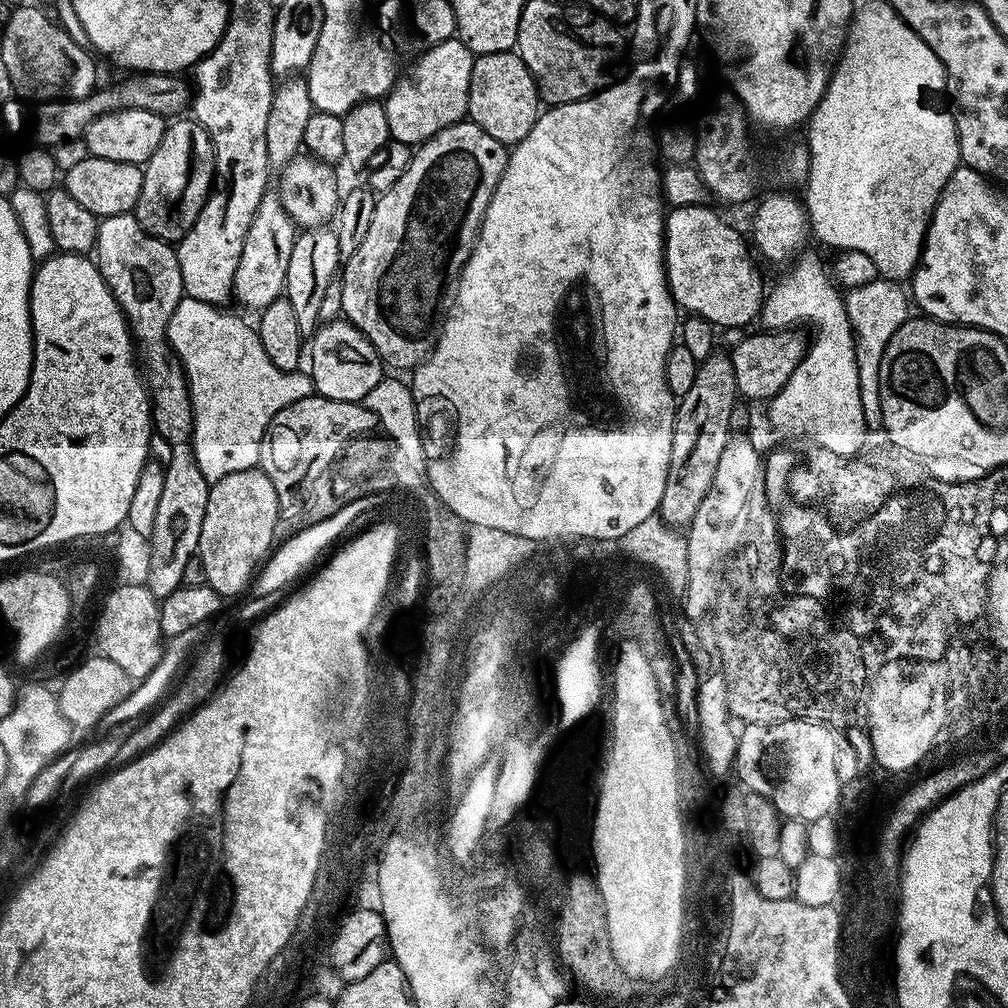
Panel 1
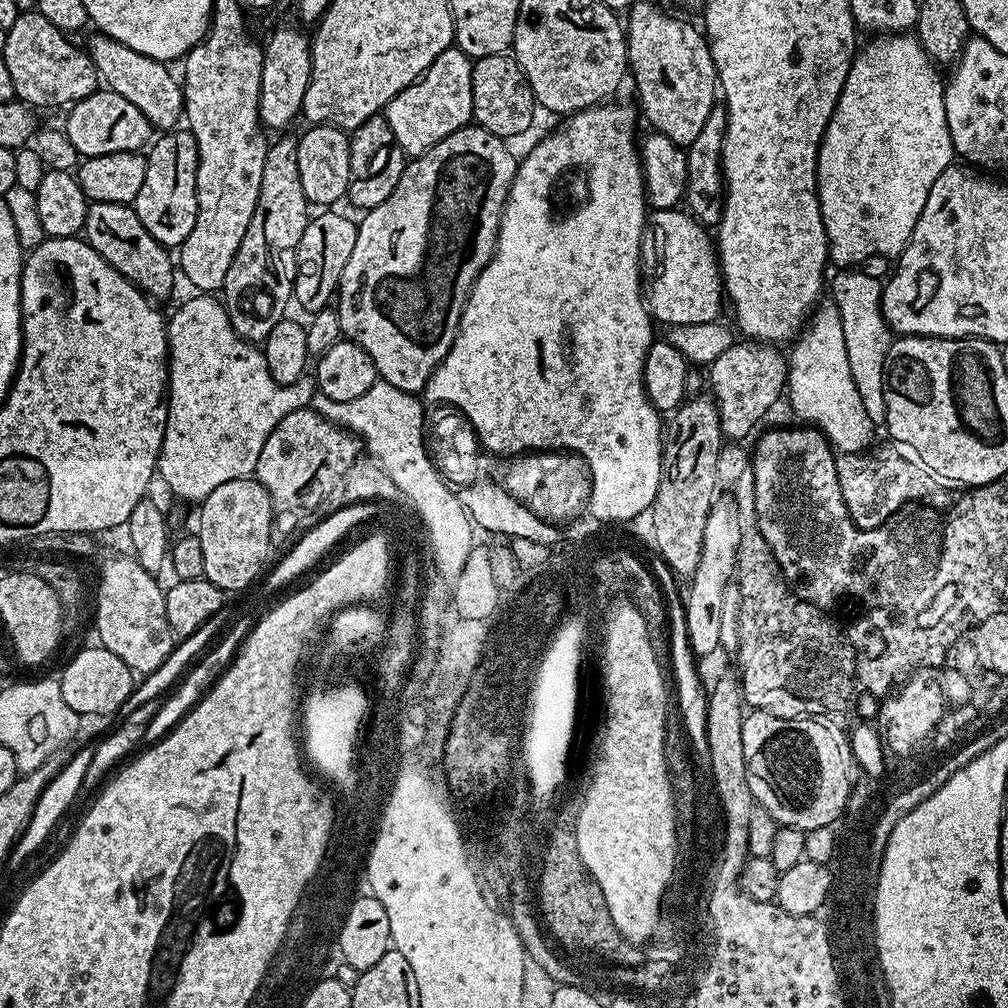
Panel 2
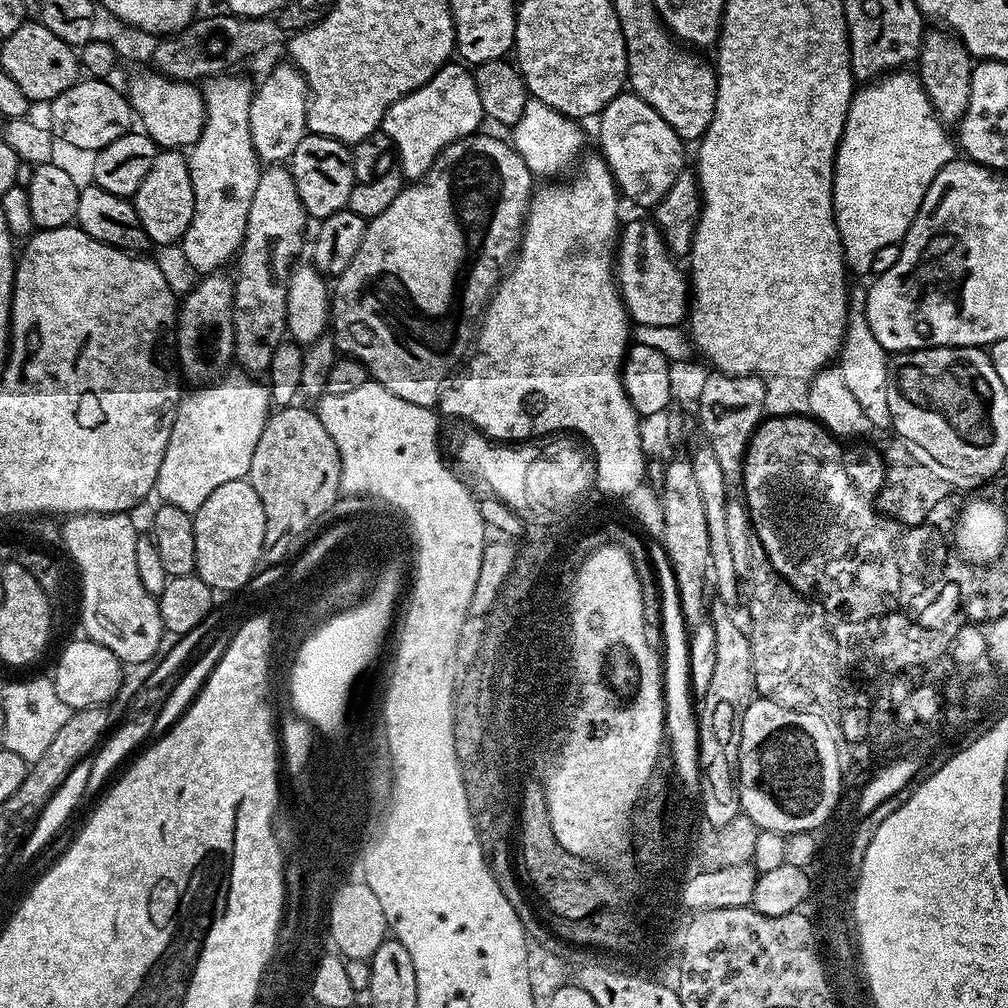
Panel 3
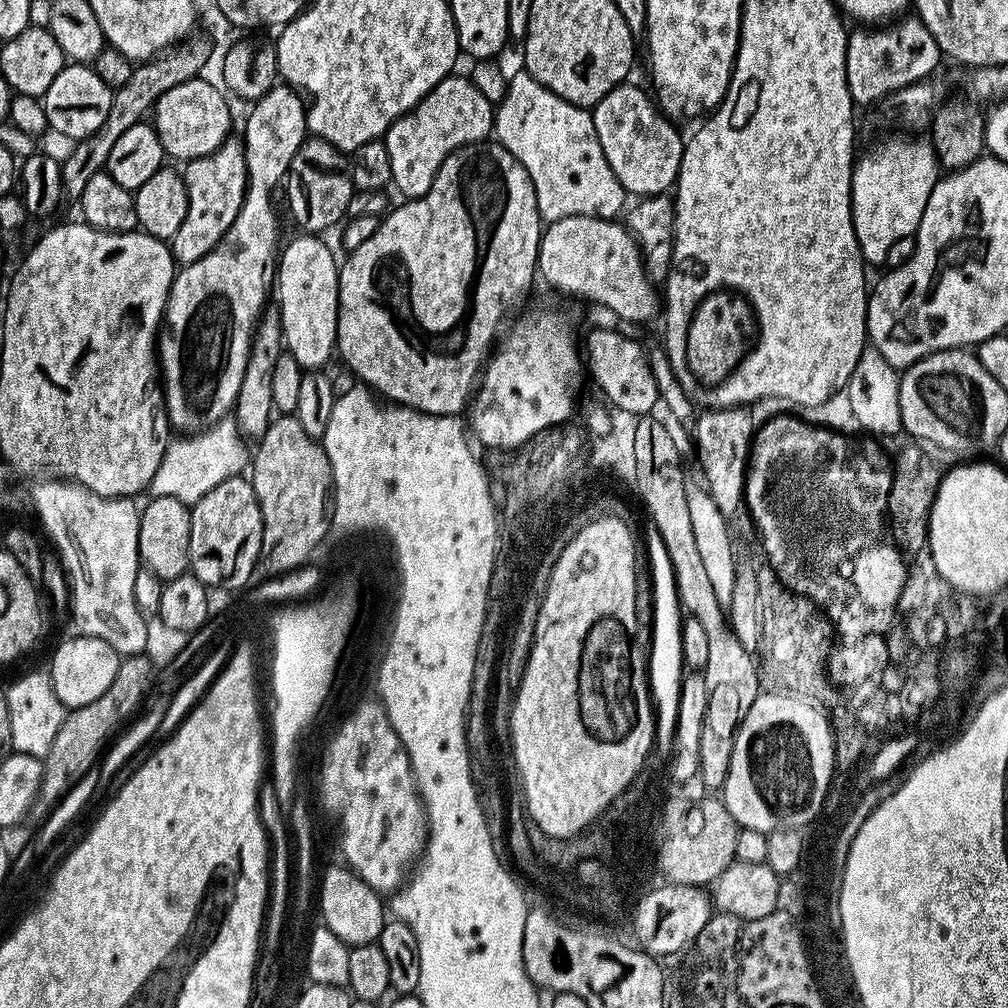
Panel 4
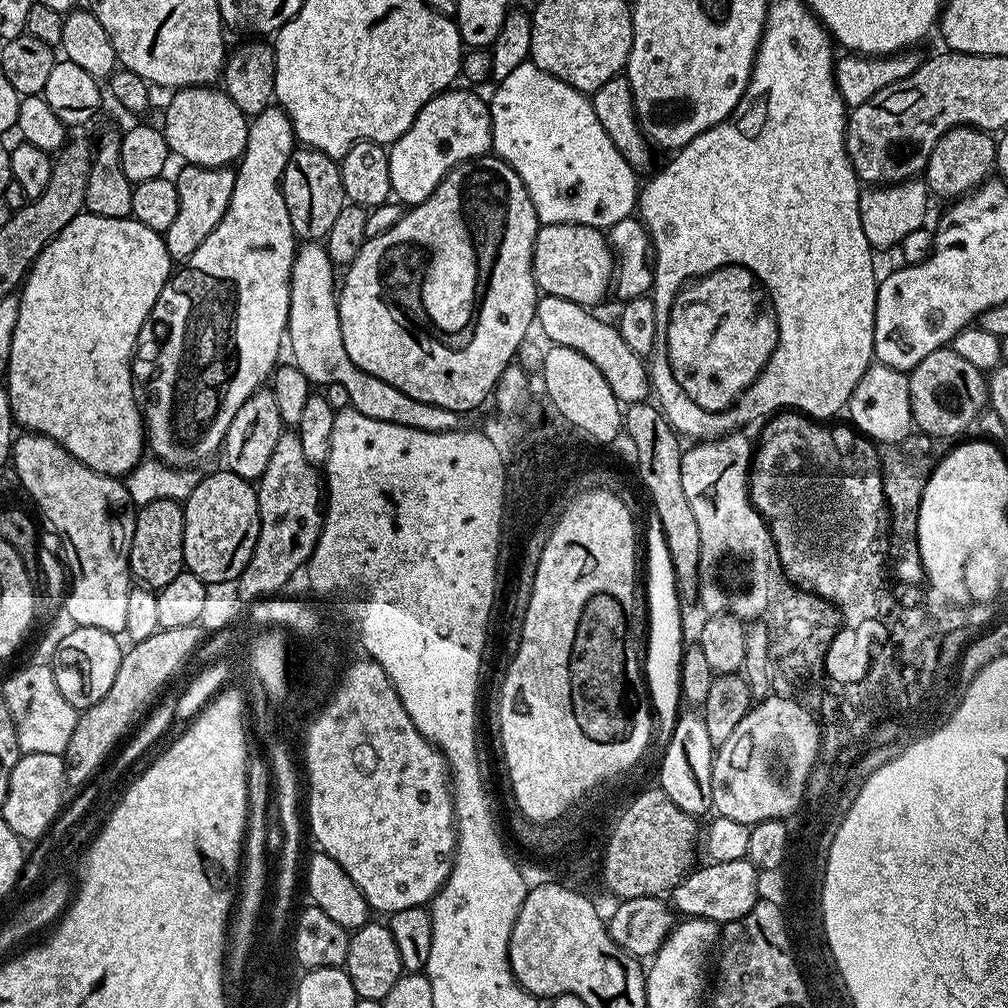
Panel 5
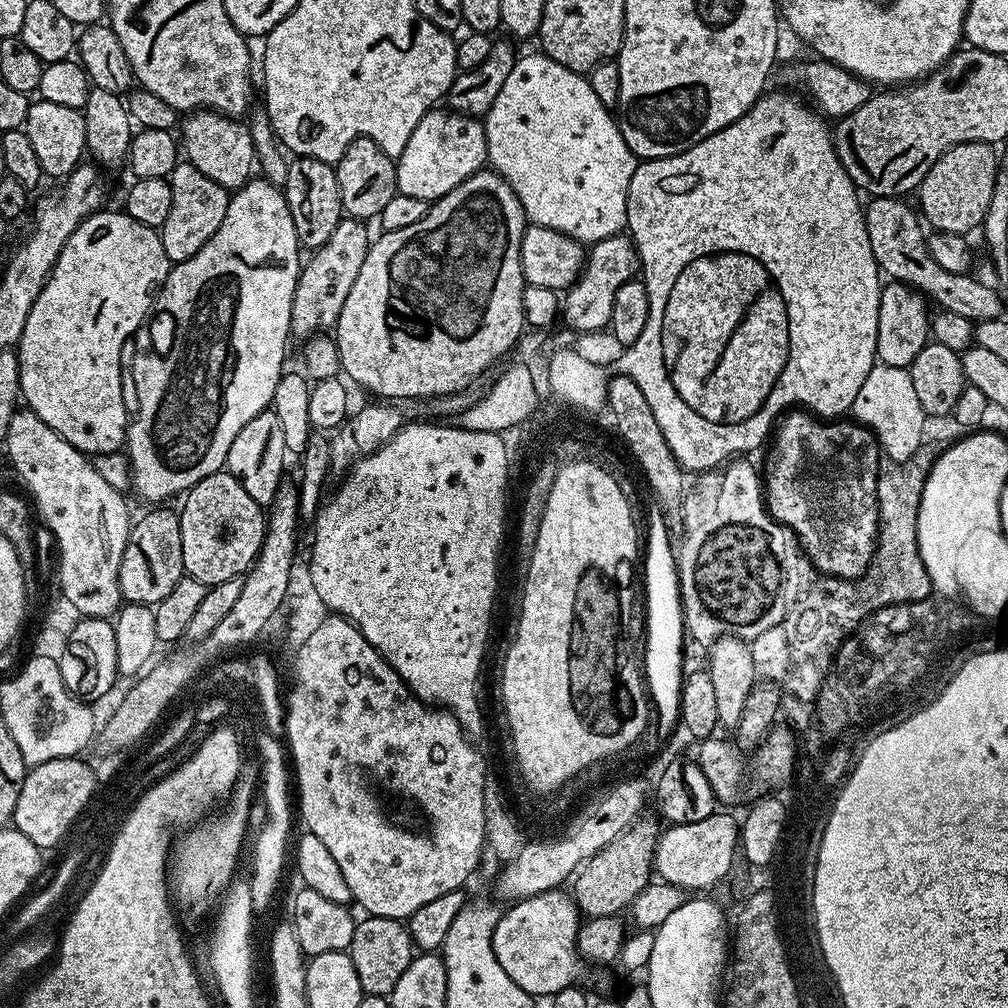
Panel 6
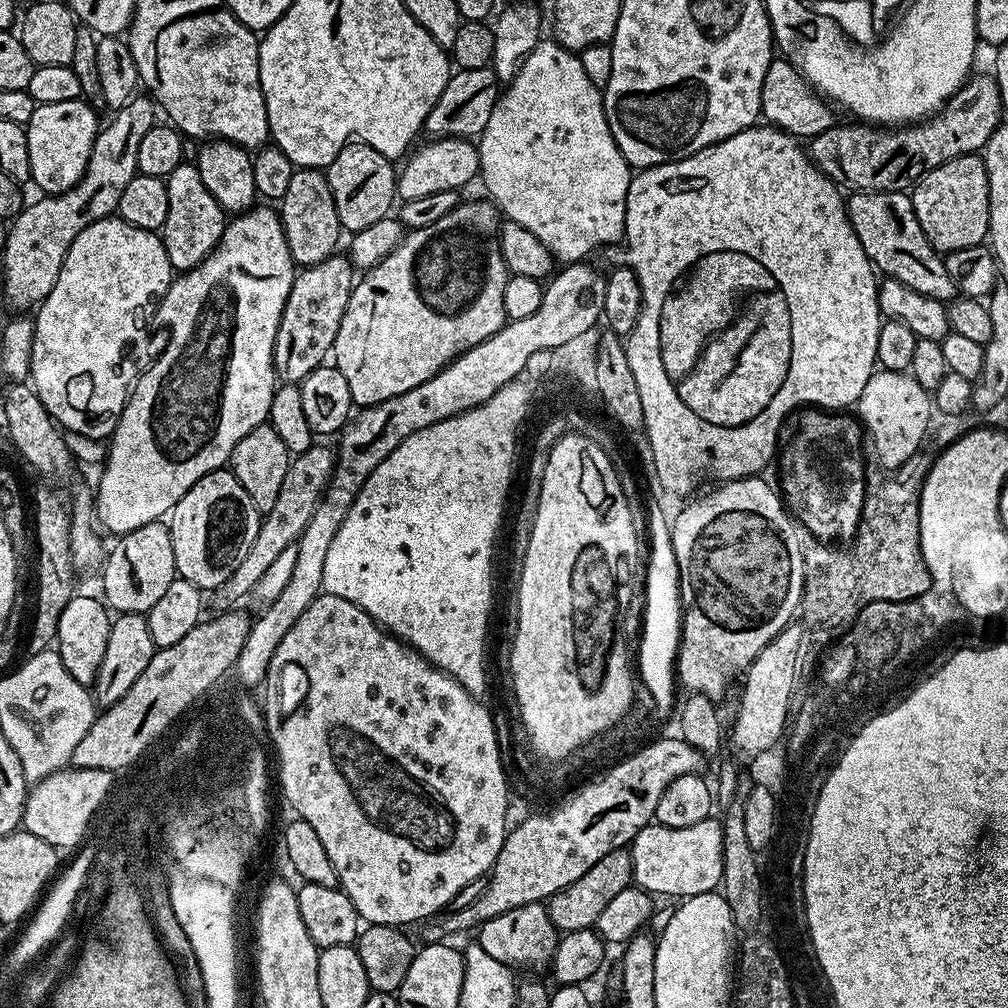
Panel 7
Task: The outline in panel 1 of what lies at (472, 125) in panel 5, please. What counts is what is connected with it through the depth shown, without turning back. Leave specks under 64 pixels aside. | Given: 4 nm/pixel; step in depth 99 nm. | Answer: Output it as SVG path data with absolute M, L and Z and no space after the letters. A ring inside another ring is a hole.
M459 38L443 40L433 48L426 48L415 57L416 61L408 68L408 73L401 75L392 91L383 101L386 116L390 122L390 137L409 146L419 146L438 134L446 126L458 123L468 115L468 91L470 90L470 70L474 53Z

